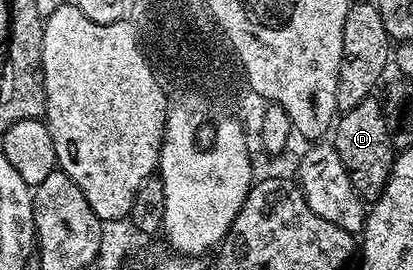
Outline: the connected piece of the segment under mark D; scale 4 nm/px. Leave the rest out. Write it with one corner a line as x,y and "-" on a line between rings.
368,98
353,106
353,110
342,113
333,128
333,143
359,195
367,202
378,200
391,176
391,167
395,165
397,155
392,133
387,131
382,103
378,99

